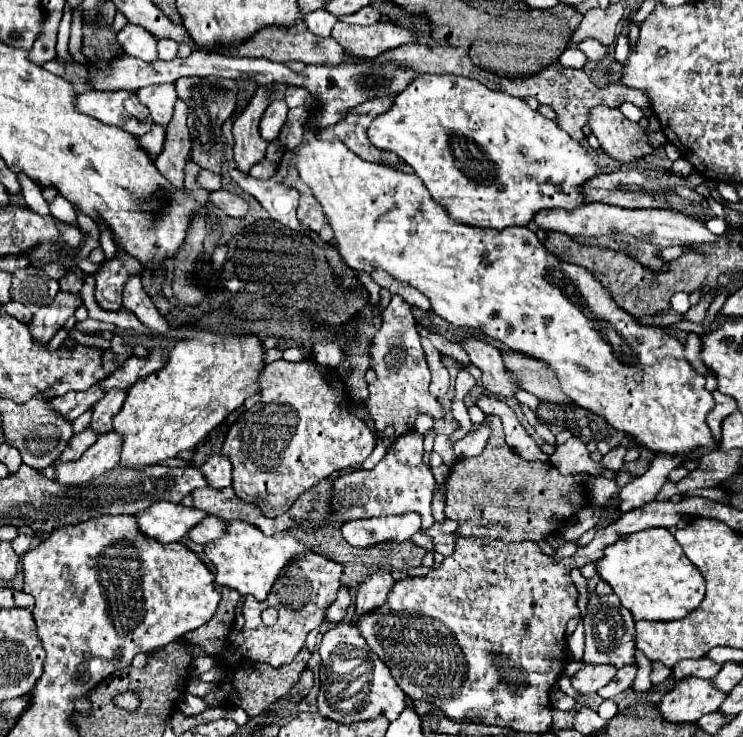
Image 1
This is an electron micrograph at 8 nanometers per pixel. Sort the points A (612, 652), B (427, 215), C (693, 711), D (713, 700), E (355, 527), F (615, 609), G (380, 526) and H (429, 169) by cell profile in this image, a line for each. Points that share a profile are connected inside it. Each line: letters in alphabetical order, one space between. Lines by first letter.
A F
B
C D
E G
H

